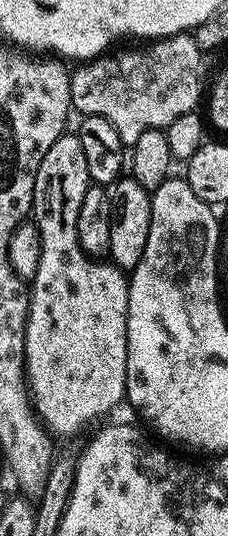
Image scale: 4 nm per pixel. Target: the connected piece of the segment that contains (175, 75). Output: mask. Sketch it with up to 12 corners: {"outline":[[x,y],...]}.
{"outline":[[189,32],[70,73],[70,104],[132,147],[195,112],[204,51]]}

